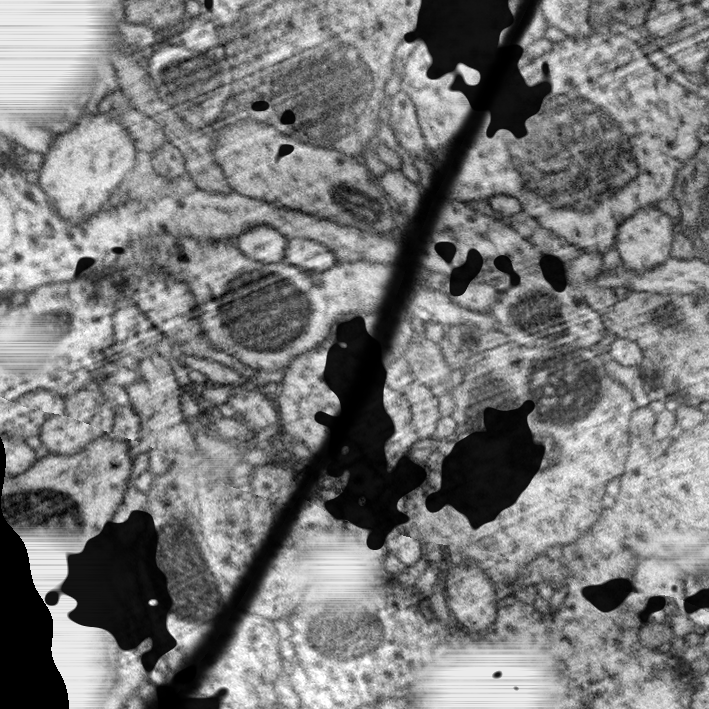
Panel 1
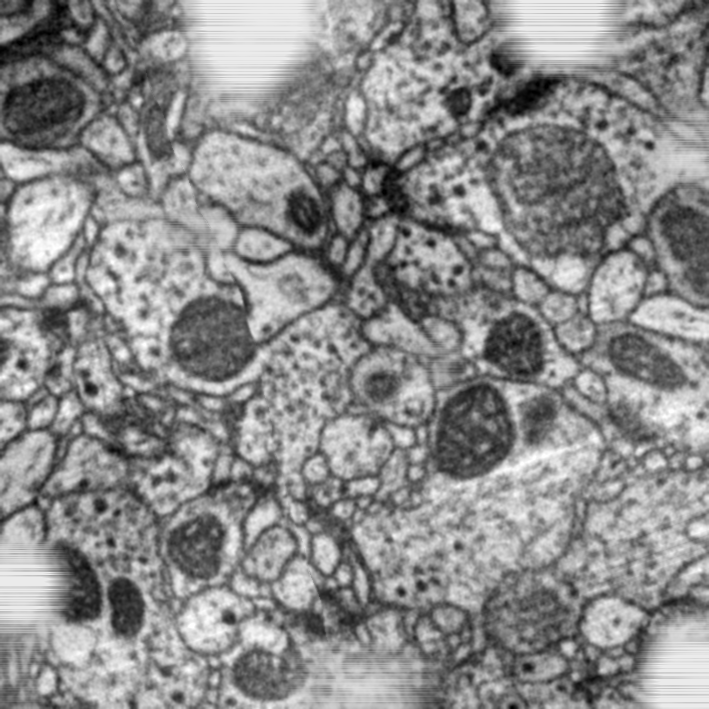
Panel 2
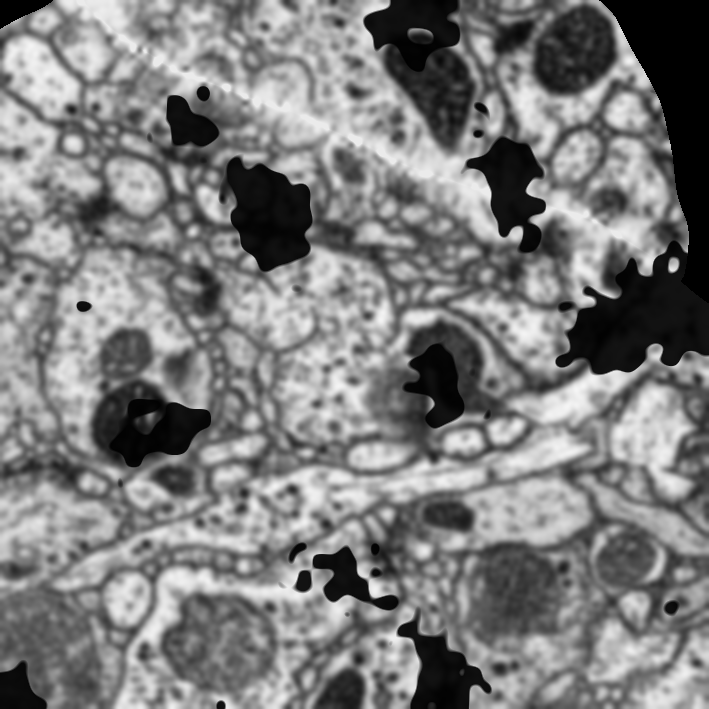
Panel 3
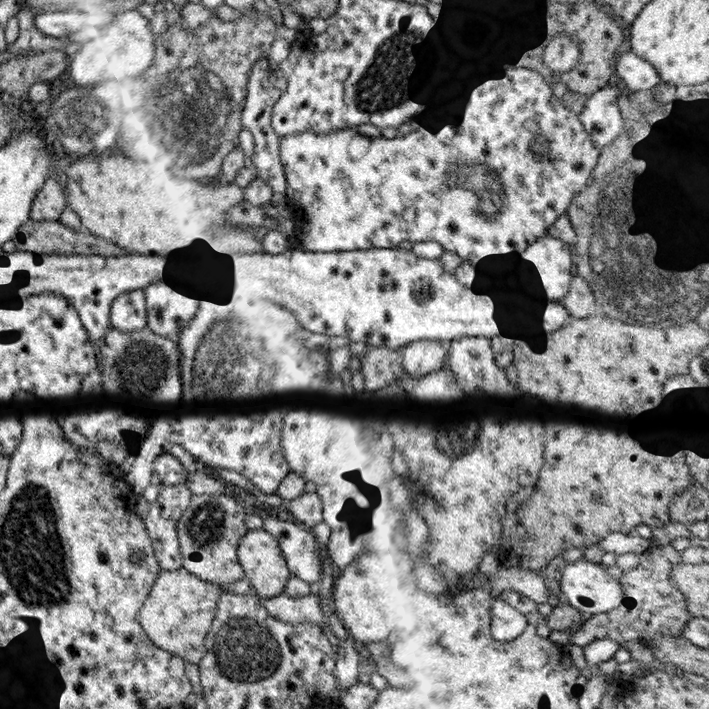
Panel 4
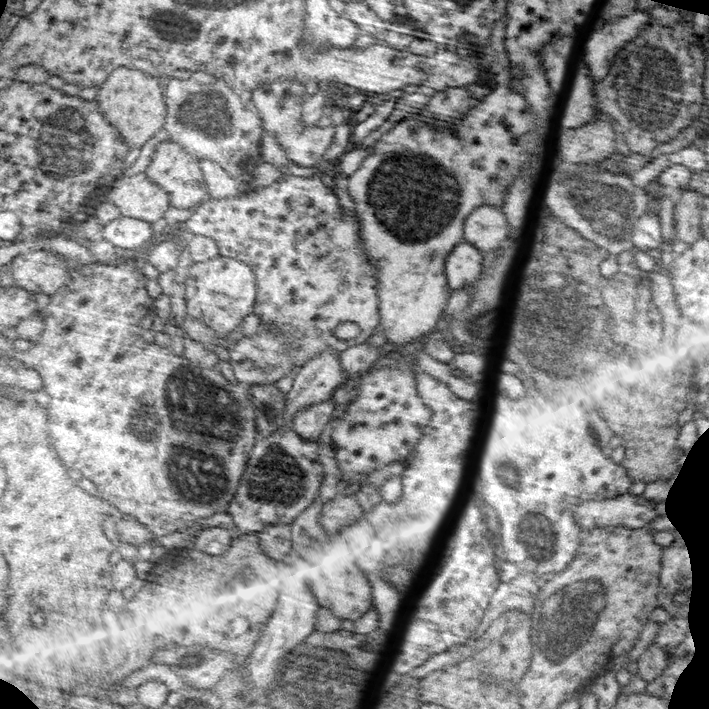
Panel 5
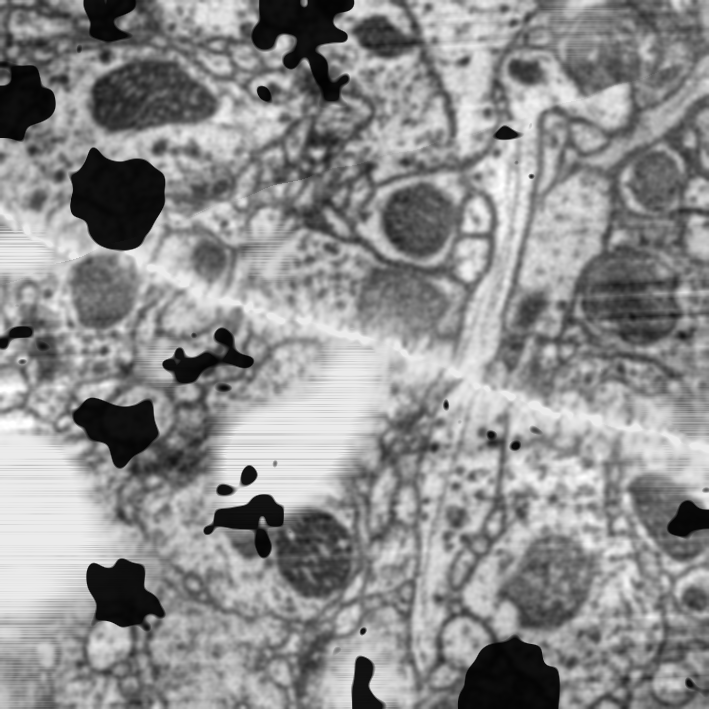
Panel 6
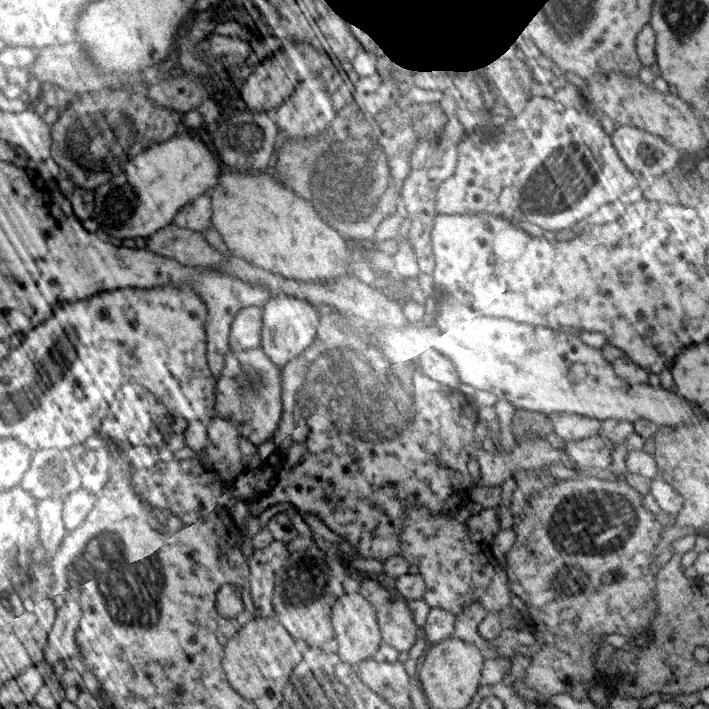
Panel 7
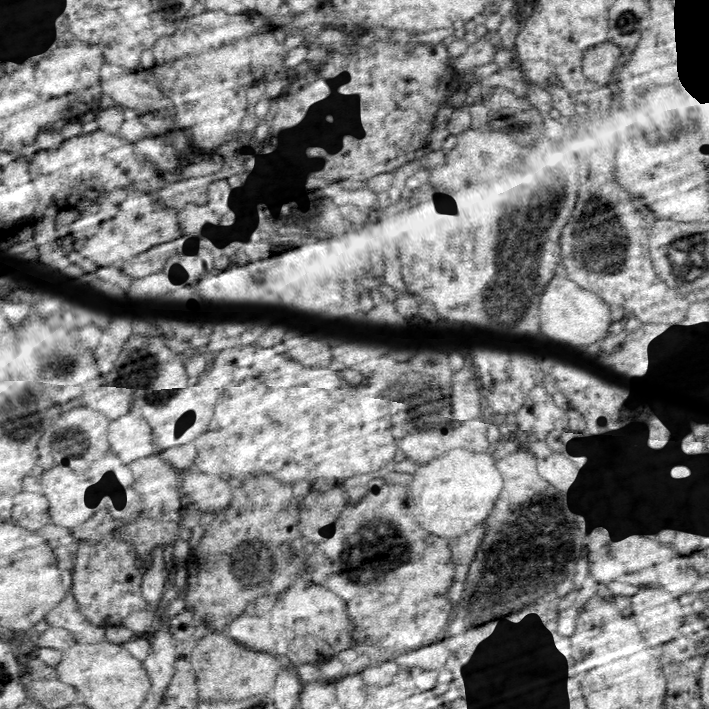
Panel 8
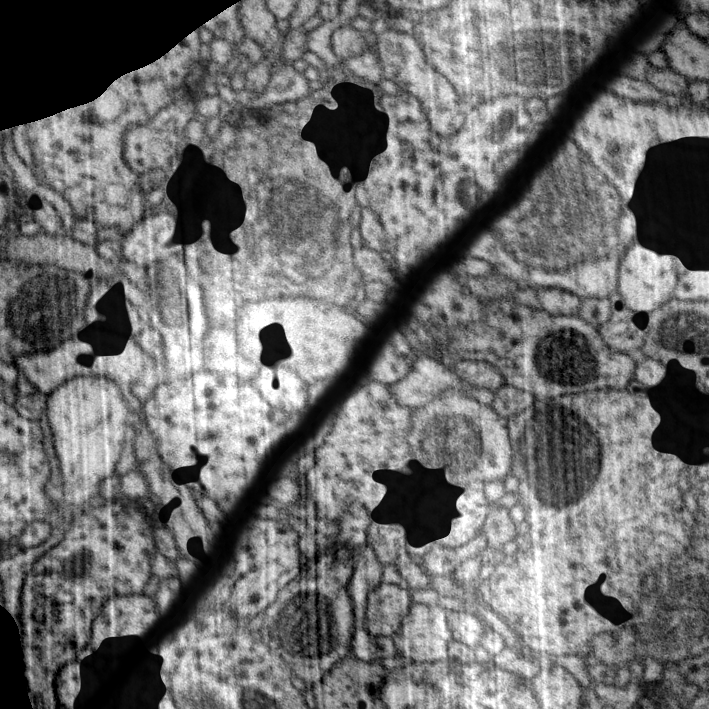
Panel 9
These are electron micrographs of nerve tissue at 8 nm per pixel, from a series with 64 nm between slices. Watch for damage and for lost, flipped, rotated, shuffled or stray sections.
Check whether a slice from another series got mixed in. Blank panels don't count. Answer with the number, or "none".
8

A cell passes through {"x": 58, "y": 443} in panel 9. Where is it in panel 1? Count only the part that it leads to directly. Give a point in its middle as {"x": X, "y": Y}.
{"x": 81, "y": 169}

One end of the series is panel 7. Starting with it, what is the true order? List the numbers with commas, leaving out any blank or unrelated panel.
7, 4, 6, 3, 1, 5, 2, 9

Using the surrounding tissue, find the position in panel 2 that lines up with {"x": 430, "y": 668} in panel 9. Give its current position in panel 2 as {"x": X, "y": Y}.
{"x": 288, "y": 615}

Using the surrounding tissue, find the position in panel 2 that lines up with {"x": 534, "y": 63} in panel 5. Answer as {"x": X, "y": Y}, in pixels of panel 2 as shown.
{"x": 52, "y": 261}

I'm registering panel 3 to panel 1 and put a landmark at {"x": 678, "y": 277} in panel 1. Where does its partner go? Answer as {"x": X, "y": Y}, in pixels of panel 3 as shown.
{"x": 81, "y": 575}

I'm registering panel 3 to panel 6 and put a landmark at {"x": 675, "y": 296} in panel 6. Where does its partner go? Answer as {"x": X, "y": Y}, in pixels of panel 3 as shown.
{"x": 534, "y": 636}

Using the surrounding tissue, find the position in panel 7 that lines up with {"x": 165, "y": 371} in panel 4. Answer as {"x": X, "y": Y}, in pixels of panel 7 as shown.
{"x": 275, "y": 391}

